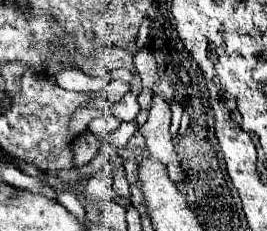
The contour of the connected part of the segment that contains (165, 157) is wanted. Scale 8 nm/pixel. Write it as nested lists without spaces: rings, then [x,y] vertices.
[[[159,67],[157,75],[159,75],[159,81],[155,83],[155,89],[153,89],[149,119],[145,121],[145,125],[139,127],[139,131],[147,141],[149,155],[167,167],[169,179],[181,181],[185,175],[183,175],[183,169],[175,153],[175,145],[169,135],[169,125],[171,125],[171,103],[169,101],[175,99],[175,89],[171,87],[165,69]]]

